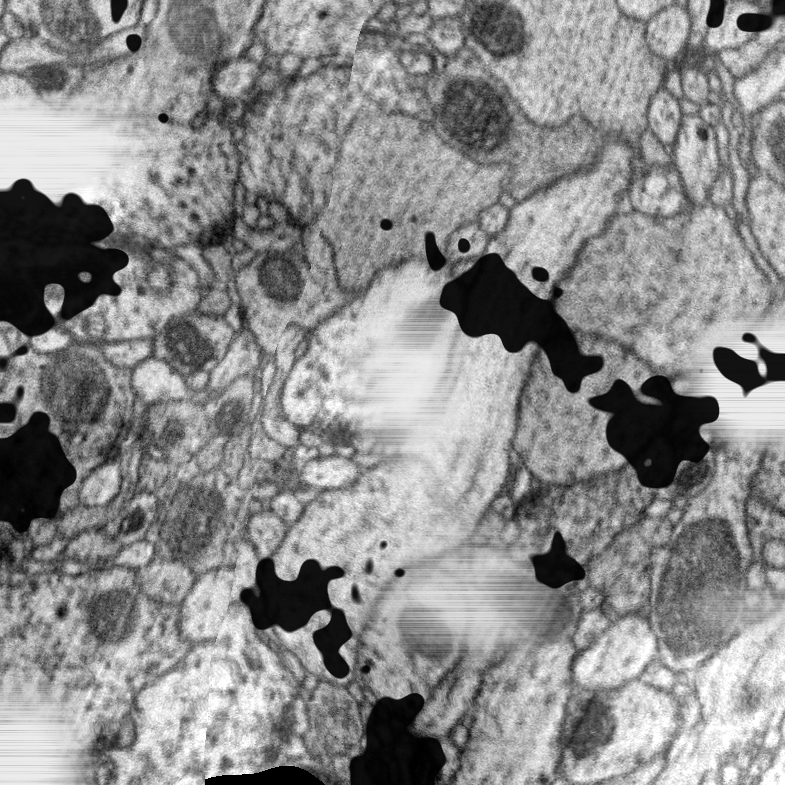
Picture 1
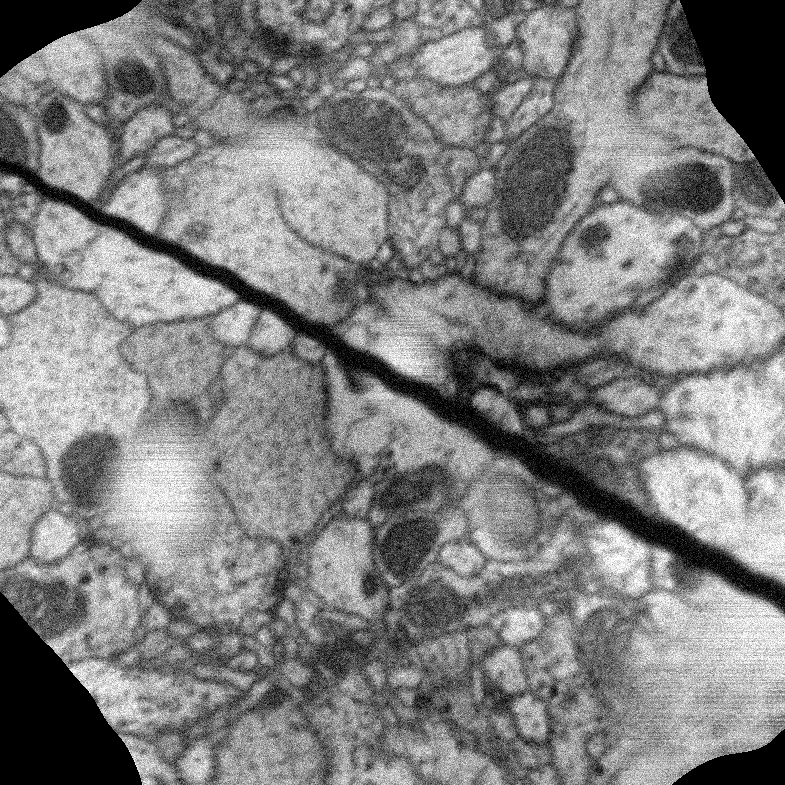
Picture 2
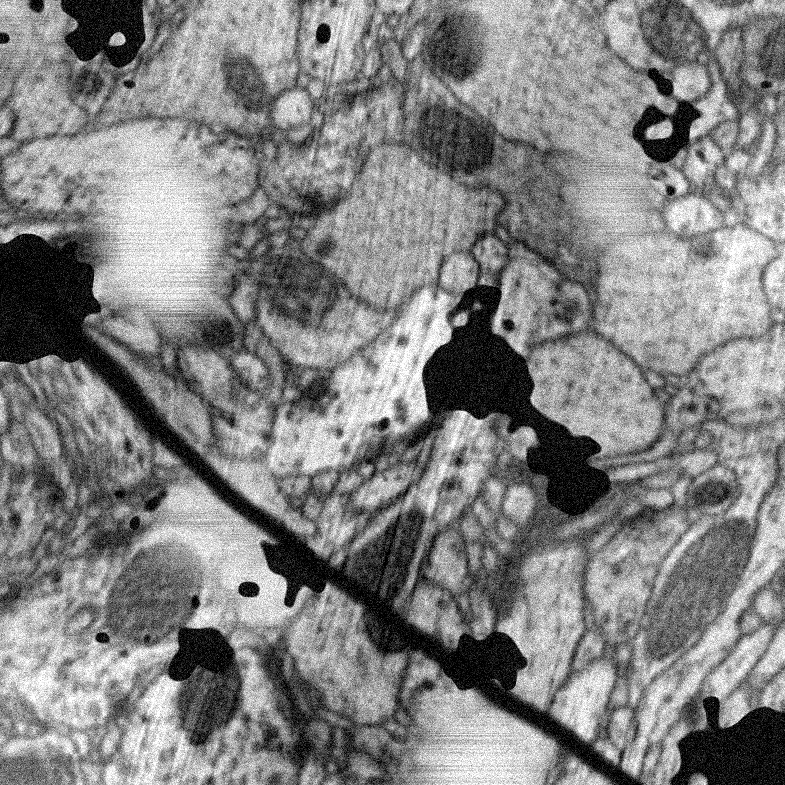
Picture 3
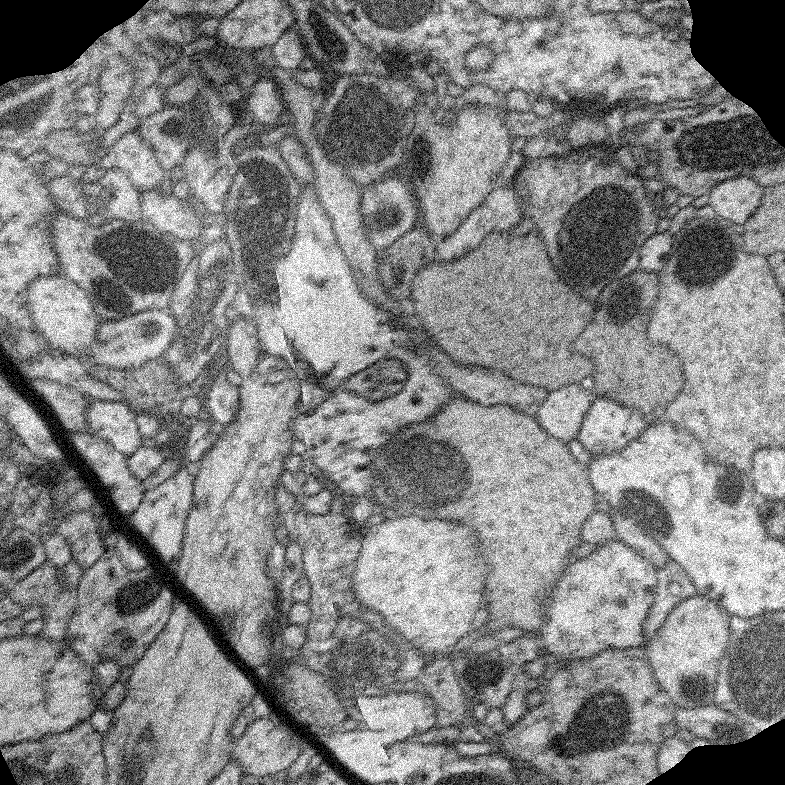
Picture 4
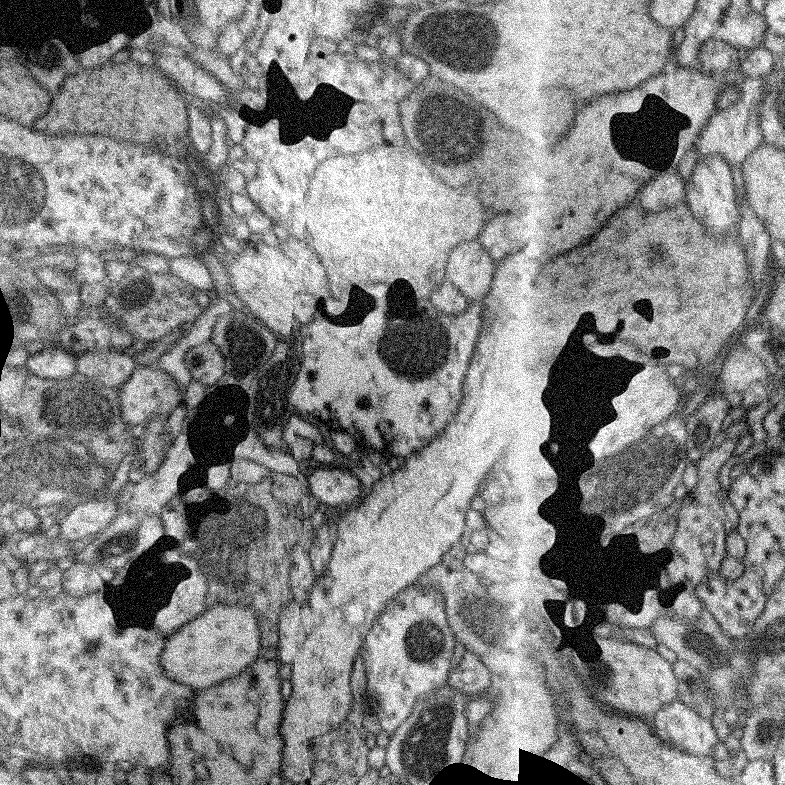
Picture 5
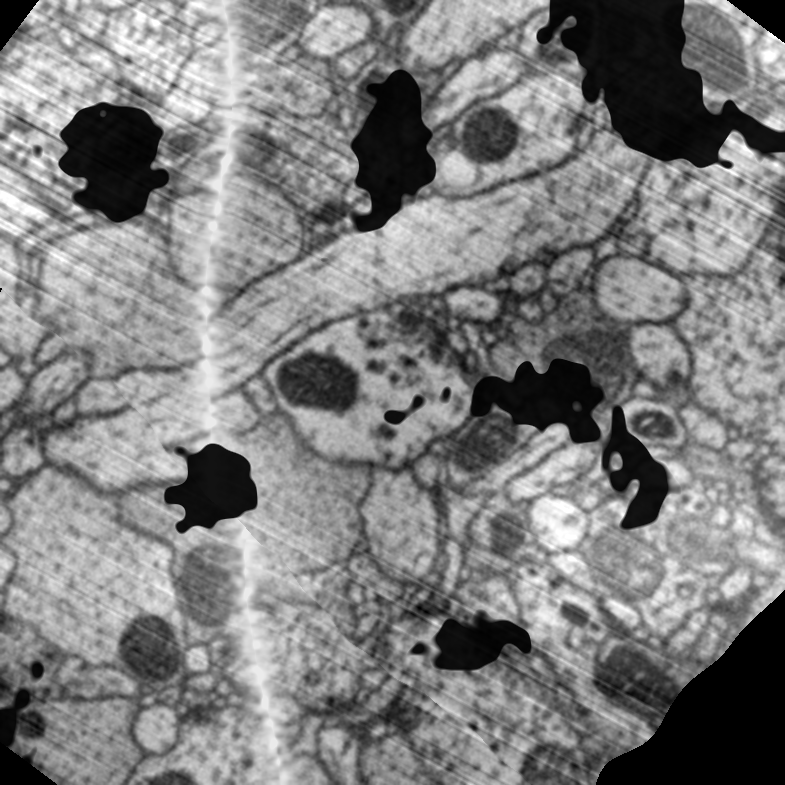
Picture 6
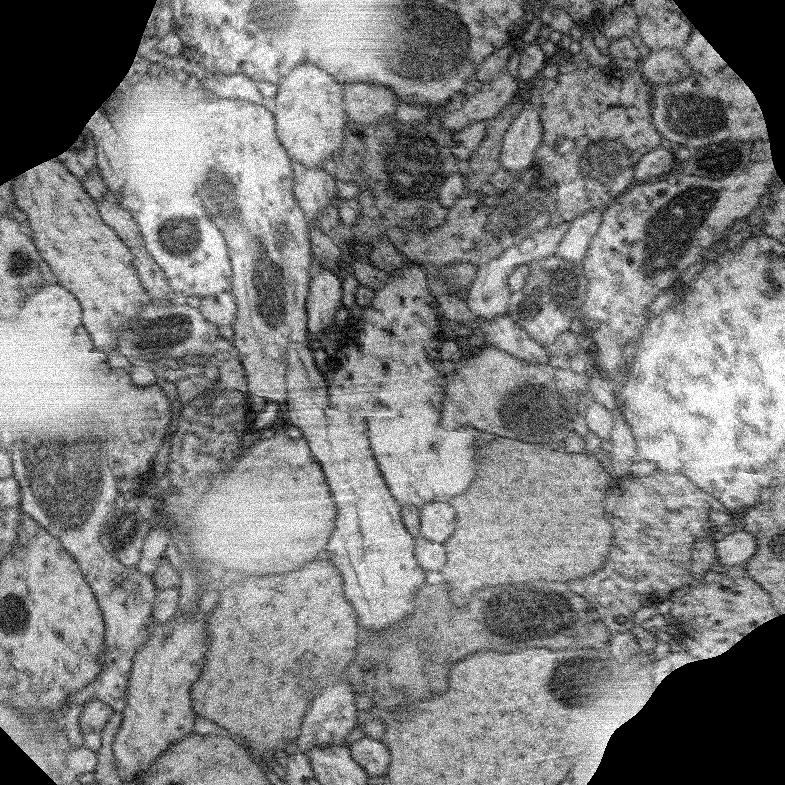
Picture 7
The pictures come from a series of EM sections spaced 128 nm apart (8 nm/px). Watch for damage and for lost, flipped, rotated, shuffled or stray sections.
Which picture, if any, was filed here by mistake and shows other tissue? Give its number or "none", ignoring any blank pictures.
none

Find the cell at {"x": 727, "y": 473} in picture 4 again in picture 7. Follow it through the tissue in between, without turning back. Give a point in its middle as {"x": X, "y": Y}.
{"x": 243, "y": 179}

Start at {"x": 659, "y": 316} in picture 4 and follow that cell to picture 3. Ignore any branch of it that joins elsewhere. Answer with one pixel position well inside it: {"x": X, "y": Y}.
{"x": 534, "y": 66}

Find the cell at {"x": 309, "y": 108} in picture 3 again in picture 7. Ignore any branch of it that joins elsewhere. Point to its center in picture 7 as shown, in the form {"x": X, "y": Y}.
{"x": 734, "y": 551}

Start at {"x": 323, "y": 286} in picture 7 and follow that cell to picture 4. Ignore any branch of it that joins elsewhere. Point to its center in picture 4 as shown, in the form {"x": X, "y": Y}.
{"x": 222, "y": 404}

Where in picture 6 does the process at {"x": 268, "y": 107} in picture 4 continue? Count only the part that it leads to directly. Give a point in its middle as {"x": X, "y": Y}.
{"x": 556, "y": 523}

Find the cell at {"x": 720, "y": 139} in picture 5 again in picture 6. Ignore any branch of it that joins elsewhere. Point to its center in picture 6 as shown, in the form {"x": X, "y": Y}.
{"x": 8, "y": 384}

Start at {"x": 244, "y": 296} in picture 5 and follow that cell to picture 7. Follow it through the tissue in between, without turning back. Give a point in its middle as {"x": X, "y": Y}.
{"x": 493, "y": 392}

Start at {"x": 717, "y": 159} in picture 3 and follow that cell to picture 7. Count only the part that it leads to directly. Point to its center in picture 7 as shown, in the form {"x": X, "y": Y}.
{"x": 333, "y": 769}

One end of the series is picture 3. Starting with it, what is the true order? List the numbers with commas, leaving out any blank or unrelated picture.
3, 7, 1, 6, 5, 2, 4

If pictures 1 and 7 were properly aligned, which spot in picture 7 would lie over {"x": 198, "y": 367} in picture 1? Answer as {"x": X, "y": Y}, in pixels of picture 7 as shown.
{"x": 525, "y": 280}

